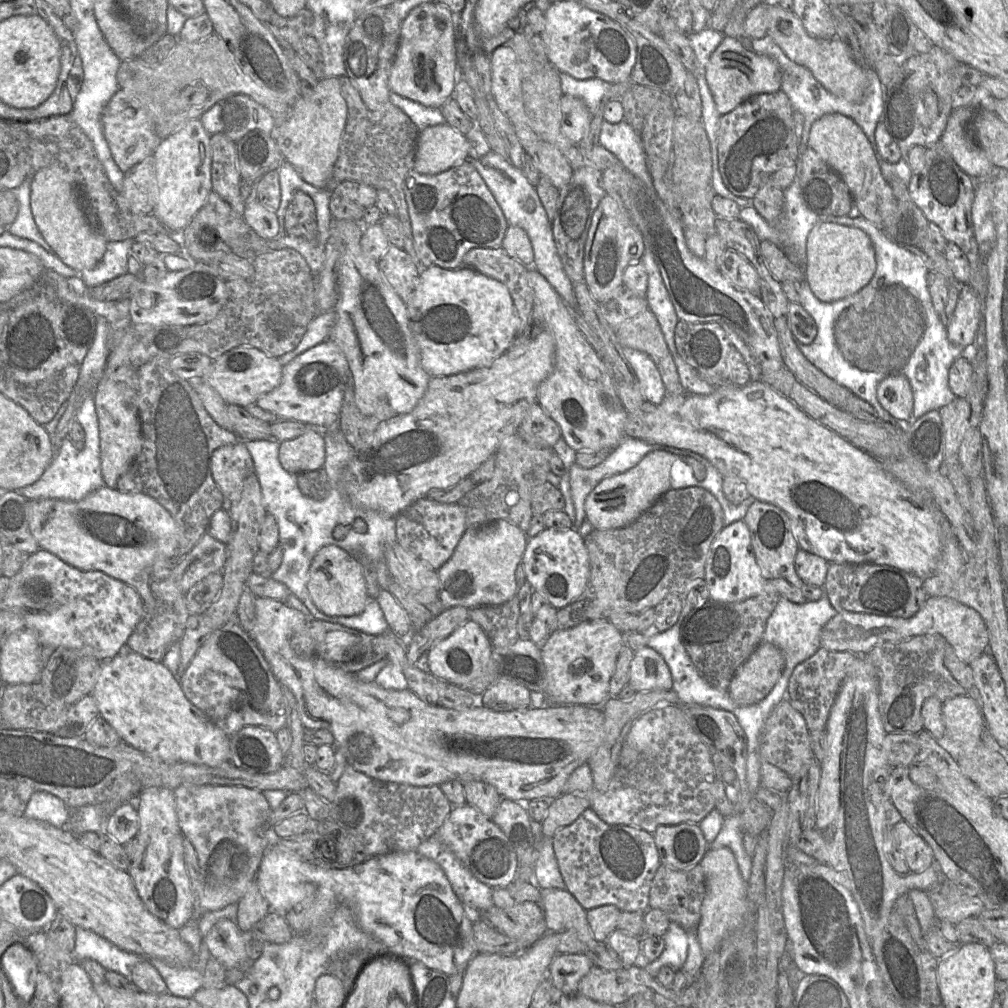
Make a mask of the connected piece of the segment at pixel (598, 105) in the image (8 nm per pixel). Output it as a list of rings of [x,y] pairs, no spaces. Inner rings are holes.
[[[559,72],[559,77],[564,95],[583,100],[591,114],[603,110],[604,98],[609,91],[610,83],[598,78],[578,80],[563,72]]]

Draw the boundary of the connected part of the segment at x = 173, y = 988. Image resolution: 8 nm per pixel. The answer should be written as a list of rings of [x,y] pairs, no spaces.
[[[155,958],[147,960],[159,972],[169,993],[175,996],[193,998],[203,986],[202,970],[195,968],[194,962],[189,967],[176,967]]]

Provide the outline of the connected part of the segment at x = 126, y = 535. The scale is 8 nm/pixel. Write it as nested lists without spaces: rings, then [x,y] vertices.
[[[103,485],[78,501],[40,499],[30,501],[30,531],[40,549],[46,550],[80,570],[96,570],[131,585],[140,595],[144,616],[153,615],[156,599],[150,589],[152,566],[160,560],[176,558],[179,529],[169,511],[143,493],[126,493]]]

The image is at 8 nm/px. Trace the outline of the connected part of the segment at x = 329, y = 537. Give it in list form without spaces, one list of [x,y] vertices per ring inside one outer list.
[[[324,429],[325,462],[321,469],[328,480],[327,495],[321,500],[305,497],[297,486],[296,475],[286,471],[279,461],[280,443],[277,440],[243,441],[254,463],[254,474],[259,481],[263,504],[267,514],[277,521],[279,545],[283,552],[280,566],[270,578],[285,584],[310,611],[309,617],[329,623],[339,624],[362,631],[369,635],[380,635],[389,630],[380,605],[373,599],[367,603],[364,611],[354,616],[328,616],[321,612],[311,600],[307,588],[309,568],[316,552],[323,546],[335,545],[353,557],[356,553],[365,553],[373,562],[383,560],[387,546],[397,543],[394,517],[350,503],[339,490],[340,478],[354,456],[355,450],[346,441],[340,430]]]

